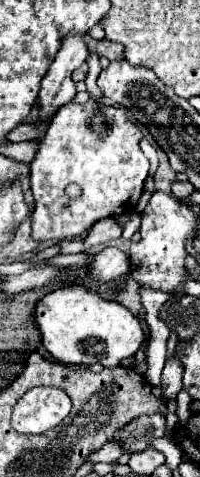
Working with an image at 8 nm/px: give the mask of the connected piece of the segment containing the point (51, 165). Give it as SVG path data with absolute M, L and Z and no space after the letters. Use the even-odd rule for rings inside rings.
M64 104L56 112L46 136L42 138L36 158L30 164L30 184L36 200L36 208L32 214L32 238L36 242L80 238L96 222L132 212L144 192L144 182L150 170L148 158L138 146L140 138L142 130L130 120L124 108L104 104ZM68 184L78 184L82 188L82 196L70 198L66 194Z

